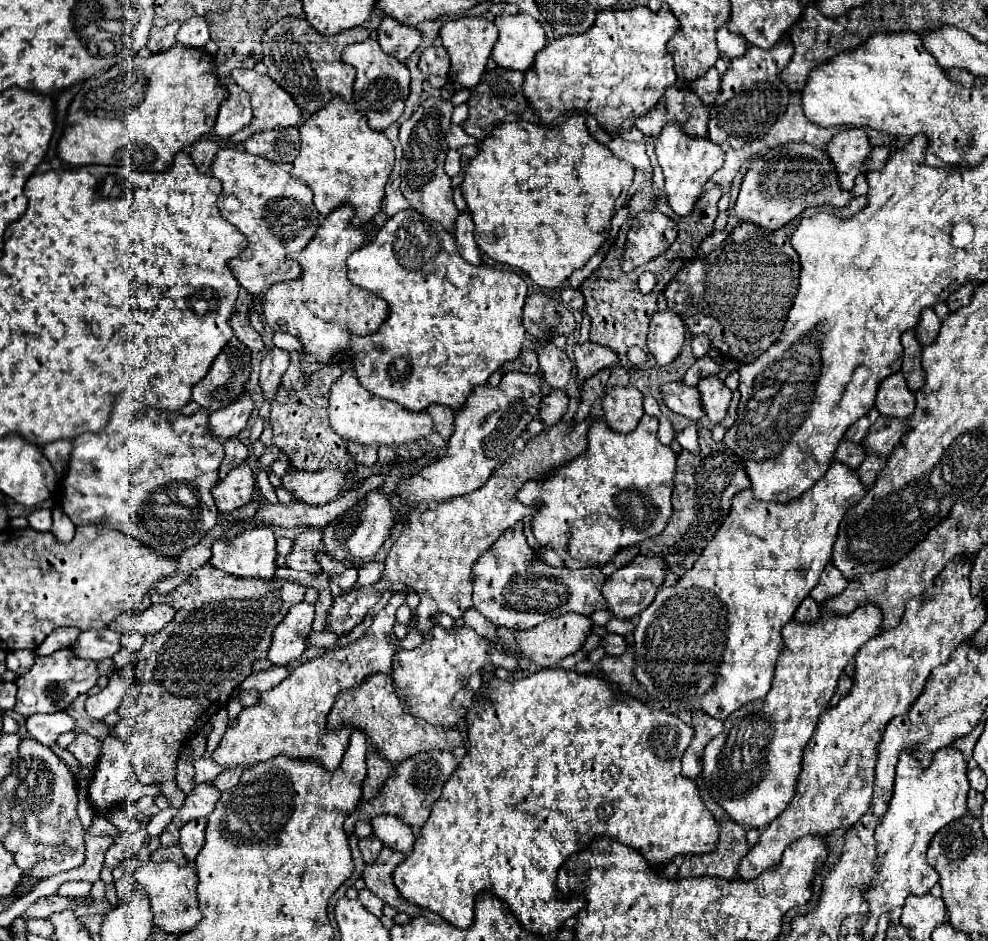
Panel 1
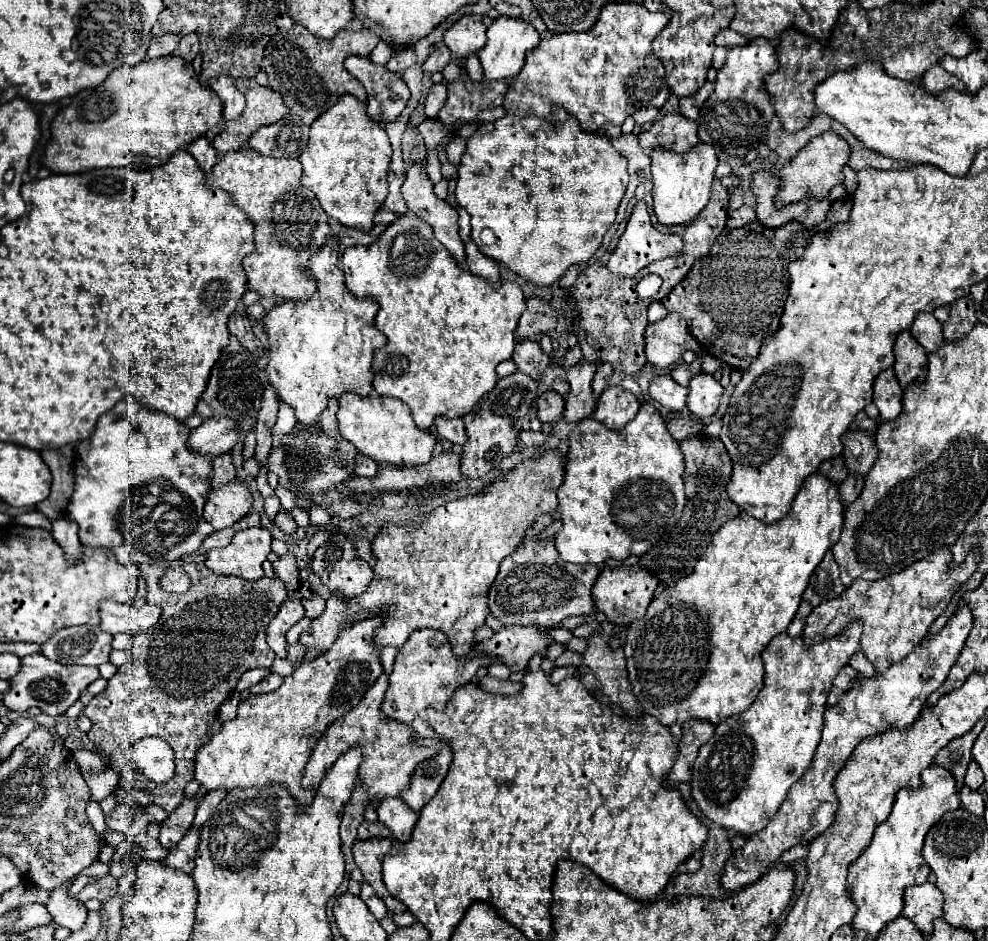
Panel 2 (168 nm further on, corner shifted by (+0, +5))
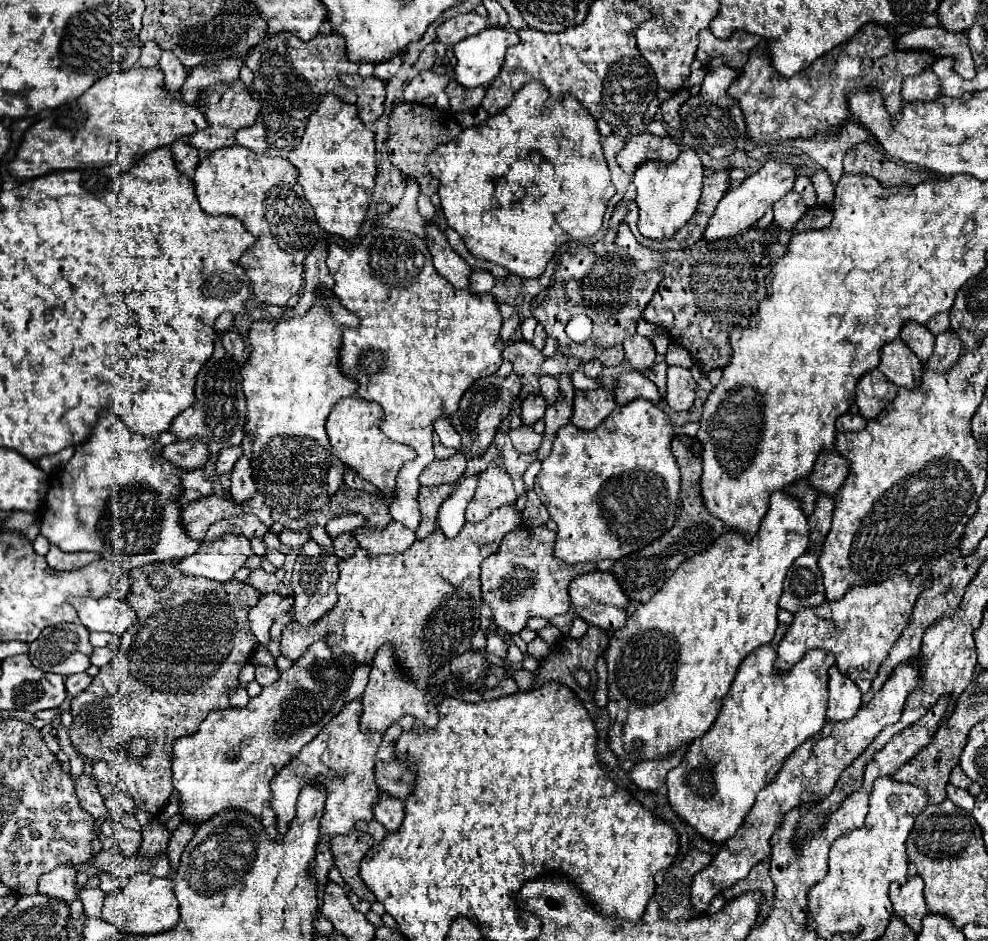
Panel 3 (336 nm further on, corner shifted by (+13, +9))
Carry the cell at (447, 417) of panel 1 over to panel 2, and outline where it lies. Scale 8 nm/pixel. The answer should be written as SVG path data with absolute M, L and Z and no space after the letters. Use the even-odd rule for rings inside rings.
M438 418L436 422L436 434L440 438L446 438L450 440L452 444L460 444L464 446L466 444L466 432L464 432L464 422L462 418L452 418L452 420L446 420L446 418Z

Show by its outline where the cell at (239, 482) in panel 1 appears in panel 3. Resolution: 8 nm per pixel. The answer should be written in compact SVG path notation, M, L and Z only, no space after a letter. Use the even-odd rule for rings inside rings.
M211 494L211 496L199 498L197 502L189 502L189 506L183 506L181 518L189 536L201 542L201 538L205 536L205 532L213 522L219 522L223 518L237 516L243 512L245 512L243 506L237 506L231 498Z

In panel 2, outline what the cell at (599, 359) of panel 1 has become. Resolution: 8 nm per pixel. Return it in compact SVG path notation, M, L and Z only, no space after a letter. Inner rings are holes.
M582 360L568 370L570 394L566 398L566 410L562 416L564 422L580 422L592 416L596 406L596 396L592 392L594 372L596 372L596 364L588 360Z

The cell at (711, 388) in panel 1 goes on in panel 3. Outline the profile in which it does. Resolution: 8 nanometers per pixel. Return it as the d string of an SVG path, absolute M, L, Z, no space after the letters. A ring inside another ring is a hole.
M669 366L667 370L667 404L671 410L689 410L697 394L697 382L691 376L691 370L681 366Z

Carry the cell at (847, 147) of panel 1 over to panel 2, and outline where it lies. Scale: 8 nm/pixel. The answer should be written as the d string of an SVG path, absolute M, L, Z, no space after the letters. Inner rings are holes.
M824 132L816 138L812 138L788 164L784 164L778 170L780 188L778 188L778 194L774 198L774 206L782 208L786 204L802 202L806 198L816 198L816 200L826 198L828 192L836 184L842 184L842 168L848 162L848 156L850 156L850 146L838 134Z

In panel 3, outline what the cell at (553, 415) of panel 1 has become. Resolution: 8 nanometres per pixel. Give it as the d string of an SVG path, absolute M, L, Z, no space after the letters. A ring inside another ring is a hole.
M529 394L523 402L521 402L521 418L523 424L535 424L537 420L543 418L547 408L545 398L541 398L541 394Z

